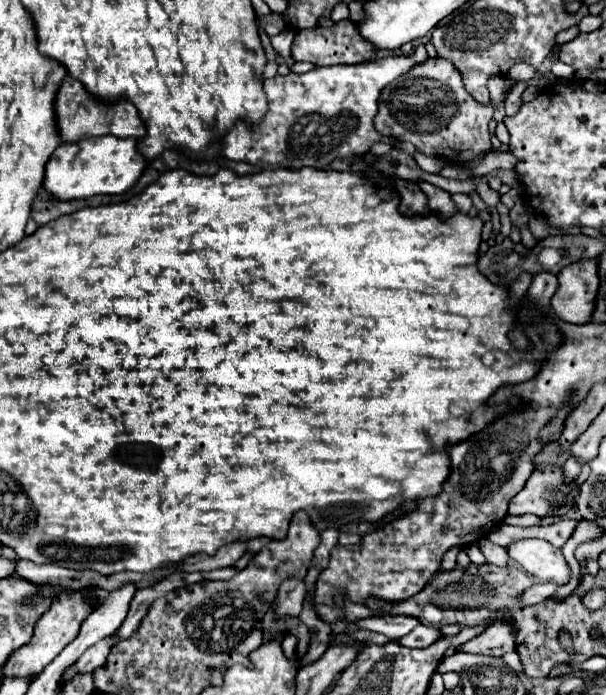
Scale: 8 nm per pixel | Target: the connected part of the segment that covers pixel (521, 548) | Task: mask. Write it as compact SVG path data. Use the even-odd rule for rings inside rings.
M514 539L506 547L506 553L526 573L542 581L568 581L568 563L564 561L560 549L554 549L542 539Z

